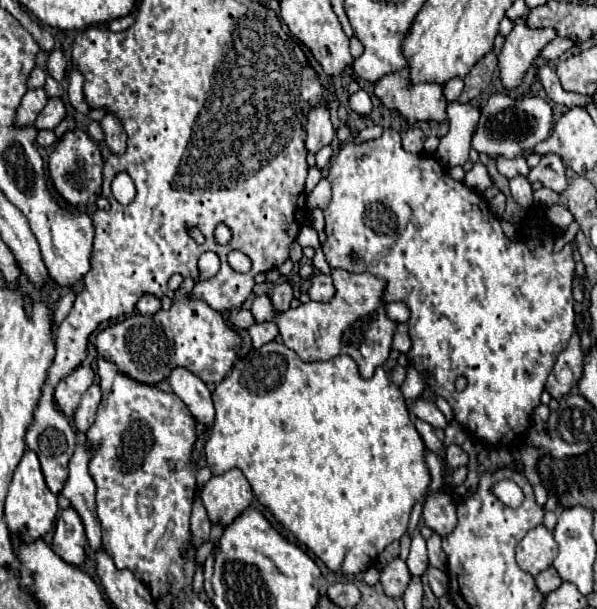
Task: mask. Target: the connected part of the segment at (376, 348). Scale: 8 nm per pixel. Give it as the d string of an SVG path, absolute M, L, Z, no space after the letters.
M332 269L332 279L336 295L328 303L308 301L298 309L280 313L271 311L272 303L263 294L254 298L250 311L256 322L274 321L284 345L294 349L304 361L326 361L336 355L348 355L356 361L360 377L370 379L376 367L386 363L396 329L396 323L390 321L382 309L382 291L386 283L370 273L348 273L344 269Z

